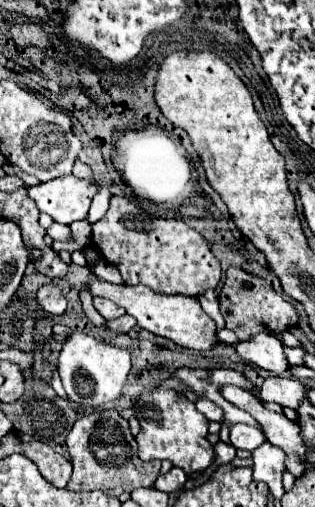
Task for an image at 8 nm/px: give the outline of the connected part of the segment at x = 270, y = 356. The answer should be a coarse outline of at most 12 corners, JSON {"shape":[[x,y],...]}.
{"shape":[[274,335],[238,343],[244,361],[282,375],[290,369]]}

